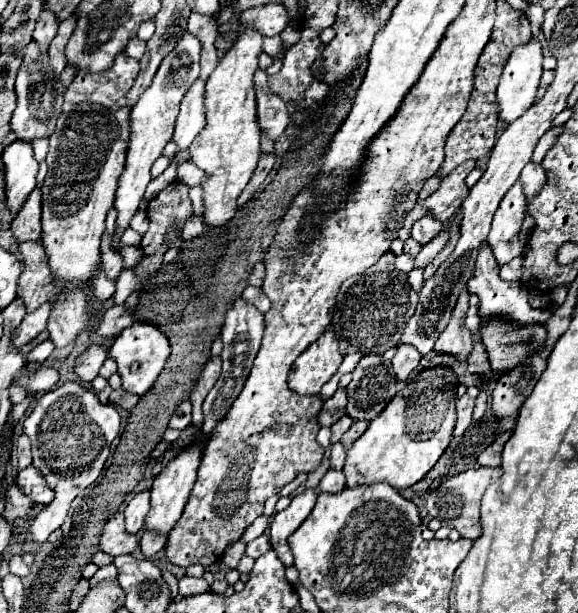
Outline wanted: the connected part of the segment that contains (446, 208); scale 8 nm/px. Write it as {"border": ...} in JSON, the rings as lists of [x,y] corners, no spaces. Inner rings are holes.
{"border":[[[465,162],[465,164],[457,166],[449,176],[443,178],[439,190],[433,192],[431,198],[425,198],[423,202],[415,204],[413,212],[409,212],[409,216],[405,218],[403,228],[399,232],[399,238],[403,242],[411,238],[411,226],[413,226],[413,220],[417,220],[417,216],[425,216],[425,212],[429,212],[437,220],[445,222],[451,214],[455,214],[461,208],[461,204],[469,192],[469,188],[465,186],[465,178],[475,168],[475,164],[477,162]]]}

